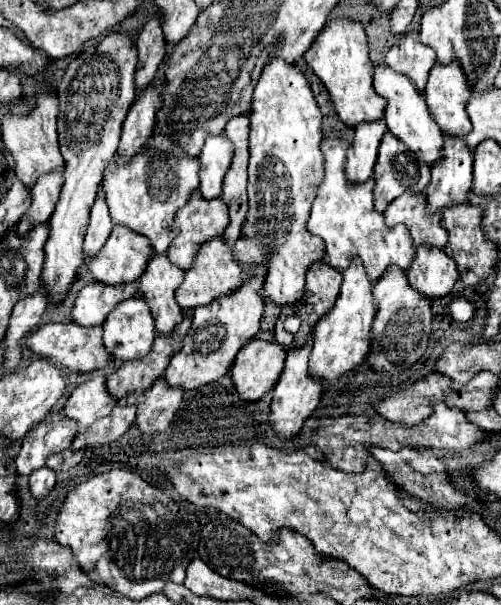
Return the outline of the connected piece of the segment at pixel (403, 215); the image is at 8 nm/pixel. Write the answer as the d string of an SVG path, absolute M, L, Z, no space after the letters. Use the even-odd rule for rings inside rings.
M401 194L385 210L385 224L405 224L413 236L413 244L431 244L443 248L447 244L447 230L441 226L443 210L431 212L425 194Z

